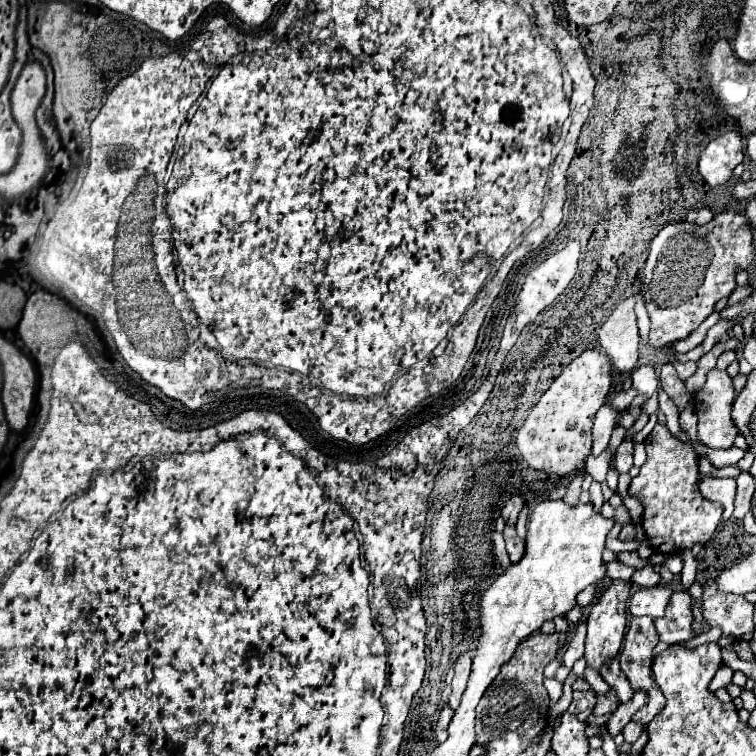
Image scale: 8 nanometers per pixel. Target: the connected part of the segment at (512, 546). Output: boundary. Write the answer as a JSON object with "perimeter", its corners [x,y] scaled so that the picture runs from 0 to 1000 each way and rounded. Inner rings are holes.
{"perimeter":[[[669,696],[664,706],[667,706],[667,714],[669,714],[669,728],[672,728],[675,741],[685,743],[693,735],[693,714],[685,712],[680,696]]]}

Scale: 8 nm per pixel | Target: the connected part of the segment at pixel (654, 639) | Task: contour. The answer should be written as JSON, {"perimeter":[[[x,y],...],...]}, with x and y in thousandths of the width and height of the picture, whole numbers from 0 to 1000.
{"perimeter":[[[847,815],[847,817],[836,817],[833,820],[833,828],[831,828],[831,836],[825,841],[825,857],[820,860],[817,865],[817,873],[820,873],[820,886],[828,892],[833,907],[839,915],[844,913],[852,913],[857,918],[857,929],[841,939],[841,944],[836,947],[839,955],[847,955],[847,958],[860,958],[862,950],[878,937],[881,926],[873,926],[873,910],[870,905],[862,899],[862,870],[865,870],[865,857],[870,852],[870,836],[865,831],[865,817],[860,815]]]}

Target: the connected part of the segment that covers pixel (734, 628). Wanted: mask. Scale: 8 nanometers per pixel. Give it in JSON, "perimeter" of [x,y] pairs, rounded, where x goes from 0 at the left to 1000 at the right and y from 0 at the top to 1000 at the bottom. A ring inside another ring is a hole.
{"perimeter":[[[939,767],[931,772],[929,783],[929,812],[939,831],[950,828],[955,833],[955,841],[971,847],[979,847],[984,839],[997,833],[997,799],[992,799],[984,788],[976,786],[939,786]]]}

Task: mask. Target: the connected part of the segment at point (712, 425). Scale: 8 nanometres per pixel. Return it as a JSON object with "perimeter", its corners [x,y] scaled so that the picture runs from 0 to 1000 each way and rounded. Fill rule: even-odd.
{"perimeter":[[[939,489],[934,508],[918,521],[918,542],[923,548],[923,582],[937,593],[966,593],[976,566],[966,545],[974,529],[968,500],[960,489]]]}

